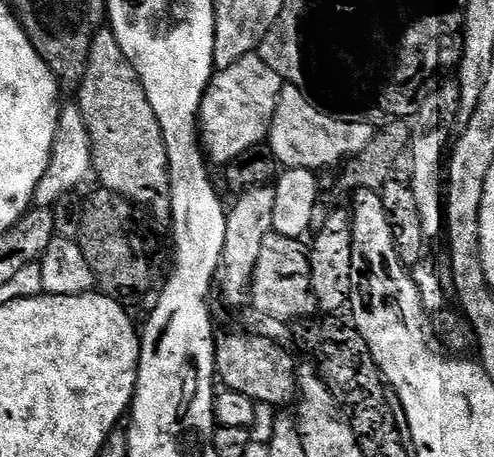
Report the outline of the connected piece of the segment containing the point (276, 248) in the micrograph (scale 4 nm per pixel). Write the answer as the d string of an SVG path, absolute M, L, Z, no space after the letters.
M279 237L271 241L270 250L262 251L252 281L251 307L260 315L283 324L314 312L316 299L310 284L310 259L301 239Z

